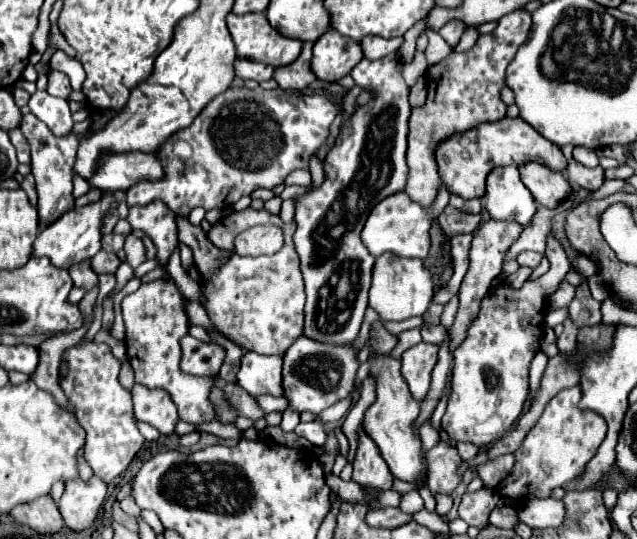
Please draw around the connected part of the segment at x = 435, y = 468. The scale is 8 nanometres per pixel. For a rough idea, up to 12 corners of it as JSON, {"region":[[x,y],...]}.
{"region":[[440,440],[427,452],[427,486],[452,494],[462,458]]}

